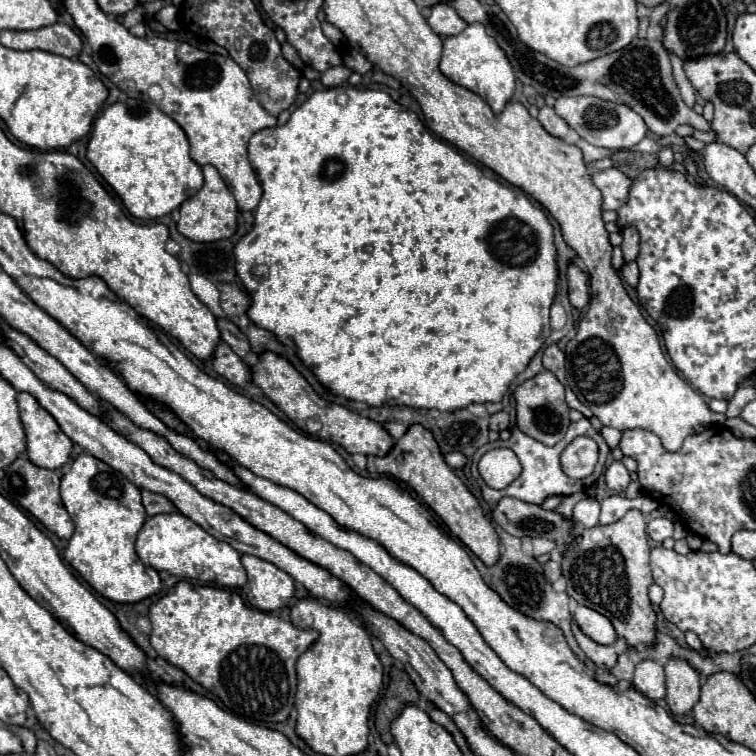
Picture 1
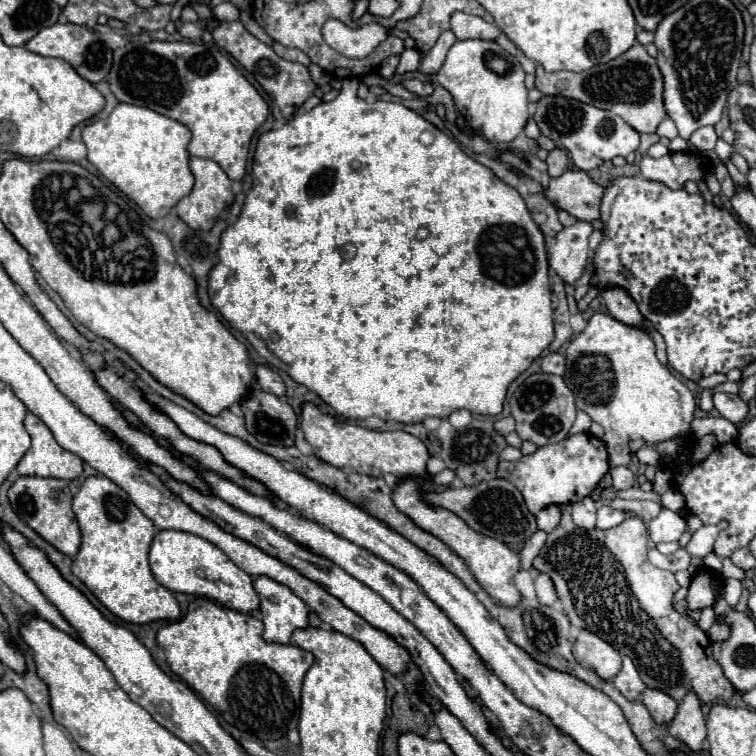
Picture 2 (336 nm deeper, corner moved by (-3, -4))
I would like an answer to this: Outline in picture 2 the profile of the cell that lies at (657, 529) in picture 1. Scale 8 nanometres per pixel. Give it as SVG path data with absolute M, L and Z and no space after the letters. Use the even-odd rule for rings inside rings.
M661 509L661 513L649 521L647 529L649 529L649 537L653 539L653 543L679 541L679 537L685 531L685 519L679 513Z

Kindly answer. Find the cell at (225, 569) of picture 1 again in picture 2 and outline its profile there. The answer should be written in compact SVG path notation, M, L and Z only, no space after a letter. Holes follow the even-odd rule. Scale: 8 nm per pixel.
M159 531L151 543L149 565L155 579L169 591L203 595L243 613L253 613L259 607L251 575L239 569L219 547L199 535L185 531Z

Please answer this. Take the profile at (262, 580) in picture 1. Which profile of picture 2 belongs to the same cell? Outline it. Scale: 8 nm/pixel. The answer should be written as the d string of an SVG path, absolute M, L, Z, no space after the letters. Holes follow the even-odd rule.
M257 577L253 581L257 595L261 597L261 621L265 625L263 639L269 643L289 643L291 633L297 627L307 627L307 605L283 583L271 577Z

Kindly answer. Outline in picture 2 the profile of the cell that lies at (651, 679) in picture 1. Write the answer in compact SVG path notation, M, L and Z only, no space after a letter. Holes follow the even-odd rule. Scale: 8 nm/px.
M647 687L641 693L639 699L643 701L643 705L649 709L651 717L657 723L669 723L675 717L675 713L677 713L677 701L671 695L659 691L659 689L649 689Z

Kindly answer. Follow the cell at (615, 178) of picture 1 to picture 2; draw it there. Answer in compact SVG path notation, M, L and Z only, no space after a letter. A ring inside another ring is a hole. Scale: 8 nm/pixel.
M567 169L561 177L551 179L545 197L557 201L561 209L579 221L595 221L601 217L603 187L595 183L587 171Z

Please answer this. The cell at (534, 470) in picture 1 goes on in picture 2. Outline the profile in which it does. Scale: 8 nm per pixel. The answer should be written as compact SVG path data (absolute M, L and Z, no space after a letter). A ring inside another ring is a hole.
M577 433L561 443L537 447L535 453L523 455L519 461L501 461L497 465L497 477L511 481L523 493L527 509L531 513L539 513L549 505L577 503L579 499L589 497L607 469L609 457L605 443L591 433Z

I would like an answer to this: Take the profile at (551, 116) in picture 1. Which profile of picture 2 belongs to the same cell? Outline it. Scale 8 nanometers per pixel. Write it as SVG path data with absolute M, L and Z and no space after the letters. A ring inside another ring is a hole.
M555 147L553 151L549 151L547 165L549 165L549 175L551 175L551 177L559 177L559 175L569 167L567 151L561 149L561 147Z

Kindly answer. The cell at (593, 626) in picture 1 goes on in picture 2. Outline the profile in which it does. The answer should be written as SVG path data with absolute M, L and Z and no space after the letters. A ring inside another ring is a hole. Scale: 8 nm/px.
M583 629L573 645L573 655L583 663L583 667L591 667L599 677L611 681L619 667L621 667L621 655L615 651L609 643L605 643L595 633Z

